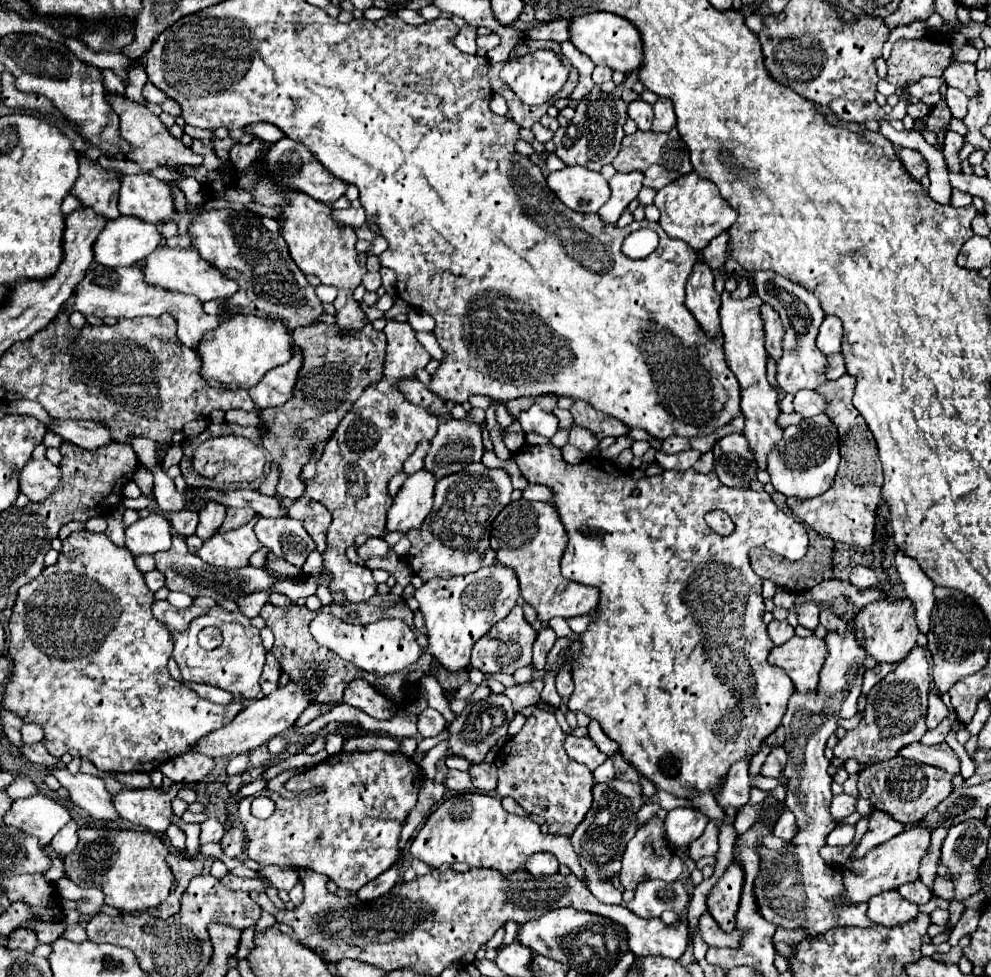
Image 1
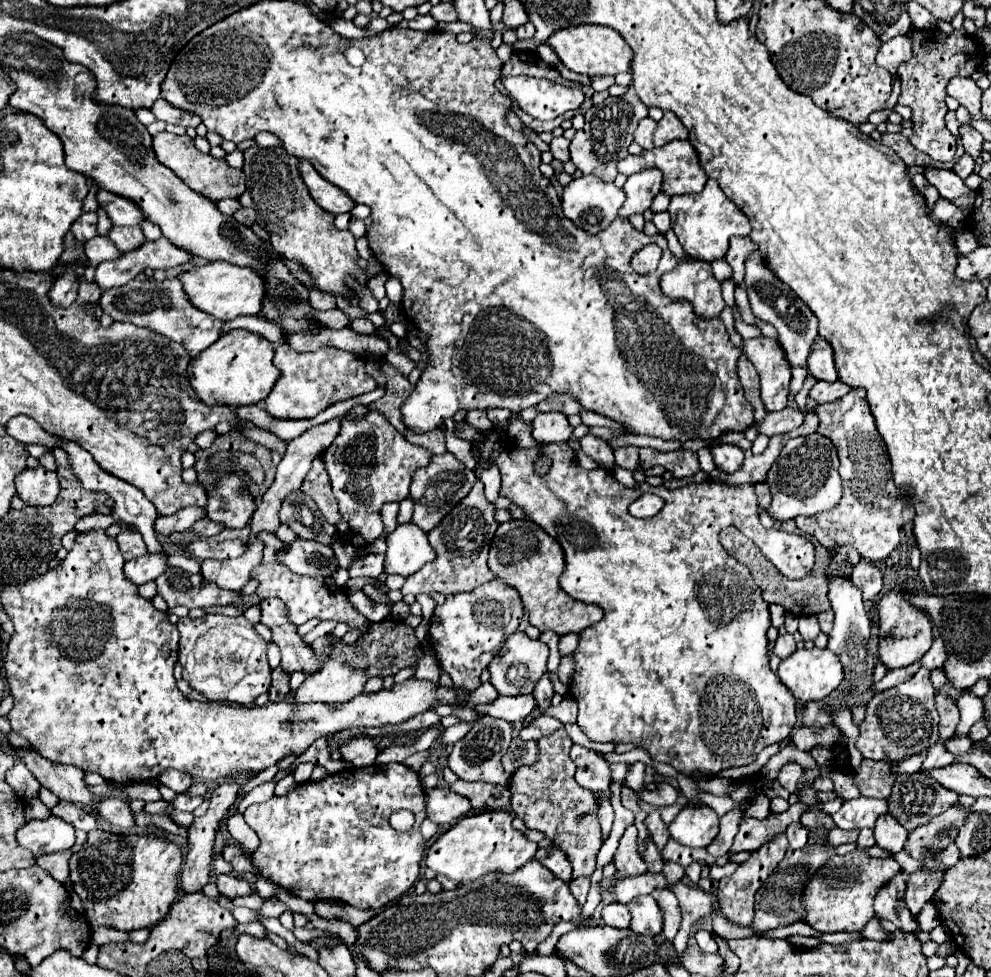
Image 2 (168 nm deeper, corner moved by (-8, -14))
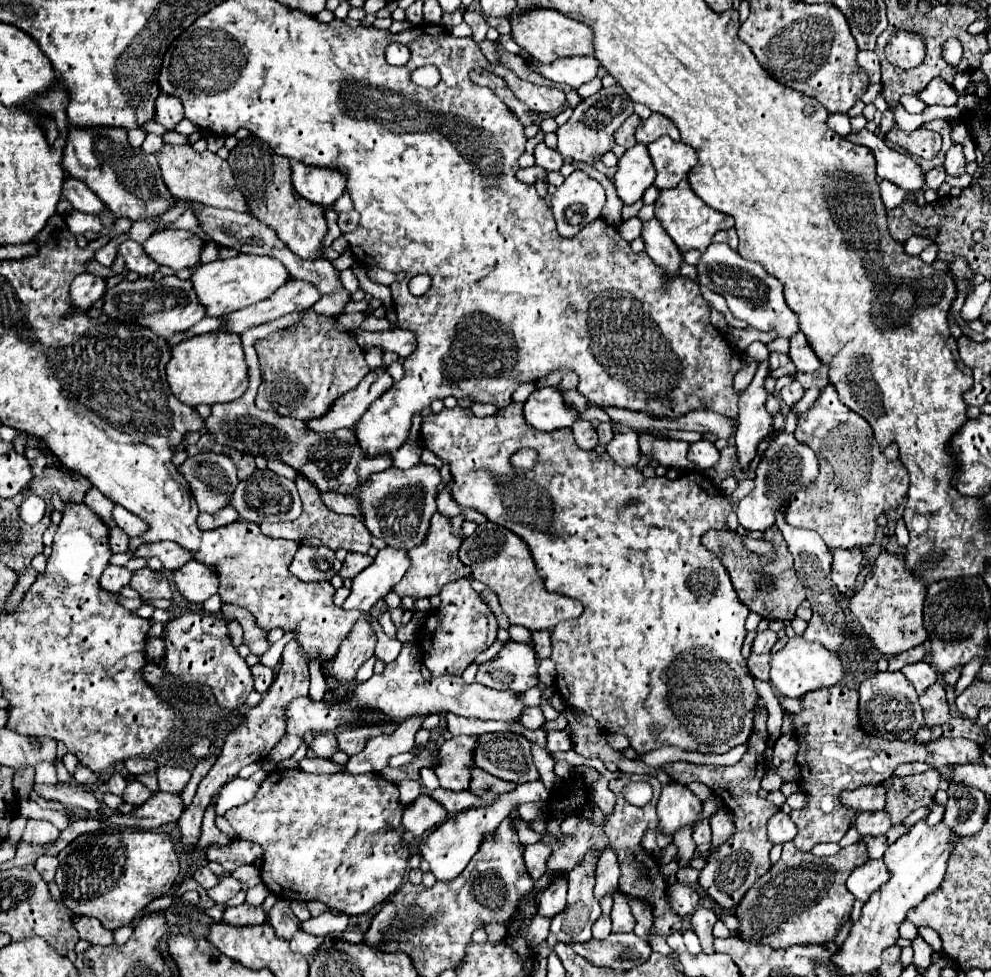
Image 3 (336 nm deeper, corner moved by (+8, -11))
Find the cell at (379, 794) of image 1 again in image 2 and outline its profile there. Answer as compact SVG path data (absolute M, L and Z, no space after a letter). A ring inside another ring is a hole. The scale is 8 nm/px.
M400 762L350 768L322 780L308 780L296 784L296 788L284 796L272 796L268 802L246 808L244 820L260 838L260 848L250 860L256 868L260 868L264 878L286 888L290 894L302 900L340 900L360 910L378 910L408 894L418 882L420 862L426 850L426 842L420 834L420 824L426 818L424 806L426 794L420 784L420 776ZM404 808L414 812L416 822L410 832L400 834L390 826L388 820L392 812Z

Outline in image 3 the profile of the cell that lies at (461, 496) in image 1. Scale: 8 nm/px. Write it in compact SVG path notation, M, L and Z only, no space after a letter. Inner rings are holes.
M436 511L434 517L430 519L430 529L428 529L426 539L420 545L416 545L414 549L410 549L410 557L412 557L410 569L406 571L402 581L394 585L392 591L398 593L400 597L422 599L422 597L438 595L446 583L452 583L460 577L470 577L472 569L468 569L468 565L464 565L458 557L460 545L462 545L462 535L456 535L452 531L452 519Z

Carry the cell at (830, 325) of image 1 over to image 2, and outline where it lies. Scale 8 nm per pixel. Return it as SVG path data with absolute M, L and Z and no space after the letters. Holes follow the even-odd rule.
M816 338L816 344L812 344L812 356L808 356L808 372L826 382L836 382L838 372L834 366L834 352L830 344L822 338Z

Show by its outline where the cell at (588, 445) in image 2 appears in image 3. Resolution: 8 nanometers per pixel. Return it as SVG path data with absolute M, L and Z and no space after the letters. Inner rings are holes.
M576 421L572 425L572 433L574 433L574 439L576 439L576 445L584 451L590 451L596 447L598 443L598 435L596 435L596 429L588 423L588 421Z

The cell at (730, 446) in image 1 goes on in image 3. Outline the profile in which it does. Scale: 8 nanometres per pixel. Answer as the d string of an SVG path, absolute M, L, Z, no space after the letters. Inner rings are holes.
M700 439L700 441L696 441L696 443L690 443L688 459L696 465L698 471L706 471L706 469L710 469L712 465L718 463L720 451L714 447L712 441Z

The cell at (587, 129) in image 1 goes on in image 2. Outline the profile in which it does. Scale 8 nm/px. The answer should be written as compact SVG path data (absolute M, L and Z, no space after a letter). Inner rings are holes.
M628 90L622 96L610 96L602 104L592 106L586 114L586 124L582 130L576 132L570 144L570 156L572 162L582 174L594 174L600 176L604 182L614 182L618 170L618 160L624 160L628 156L628 146L632 144L634 130L642 118L648 116L648 108L642 104L642 100L636 96L634 90Z

